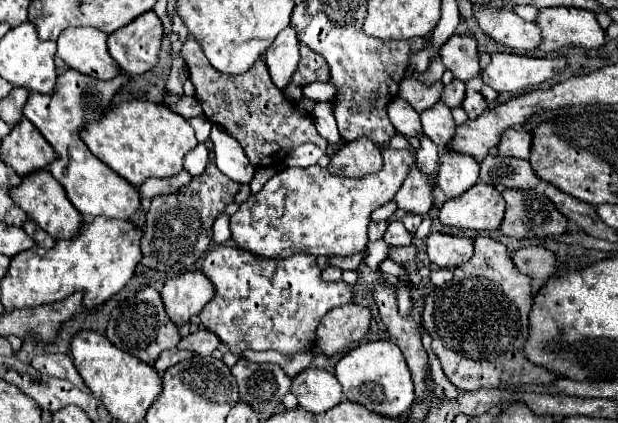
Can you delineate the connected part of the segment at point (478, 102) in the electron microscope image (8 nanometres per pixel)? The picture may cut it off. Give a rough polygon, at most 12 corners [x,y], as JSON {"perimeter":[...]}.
{"perimeter":[[468,91],[462,107],[470,119],[488,109],[480,93]]}

